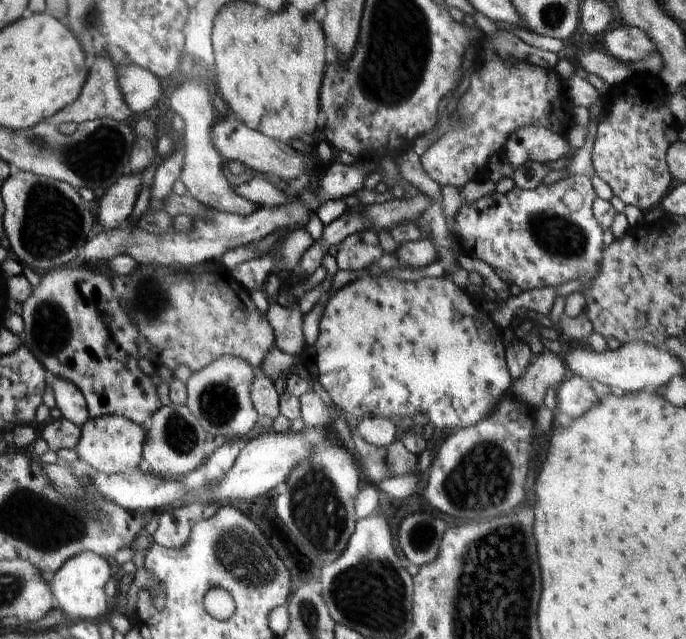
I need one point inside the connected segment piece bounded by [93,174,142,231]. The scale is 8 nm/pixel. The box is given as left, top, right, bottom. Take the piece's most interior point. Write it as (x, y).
(116, 205)

